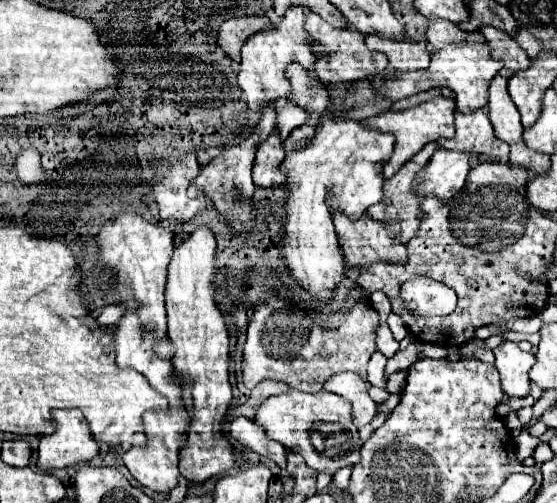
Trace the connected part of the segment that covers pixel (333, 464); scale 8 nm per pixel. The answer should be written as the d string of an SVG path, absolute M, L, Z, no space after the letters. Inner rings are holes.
M292 389L290 393L278 395L278 397L268 397L256 411L254 423L262 425L266 429L268 439L274 439L278 443L282 443L286 449L296 451L304 457L304 461L308 463L308 467L312 467L316 473L328 473L334 475L338 469L342 467L352 467L358 463L360 455L338 455L334 459L324 457L322 453L318 453L310 441L310 433L312 433L312 425L314 423L352 423L352 415L350 415L350 405L346 403L344 397L334 395L334 393L302 393L298 389Z

